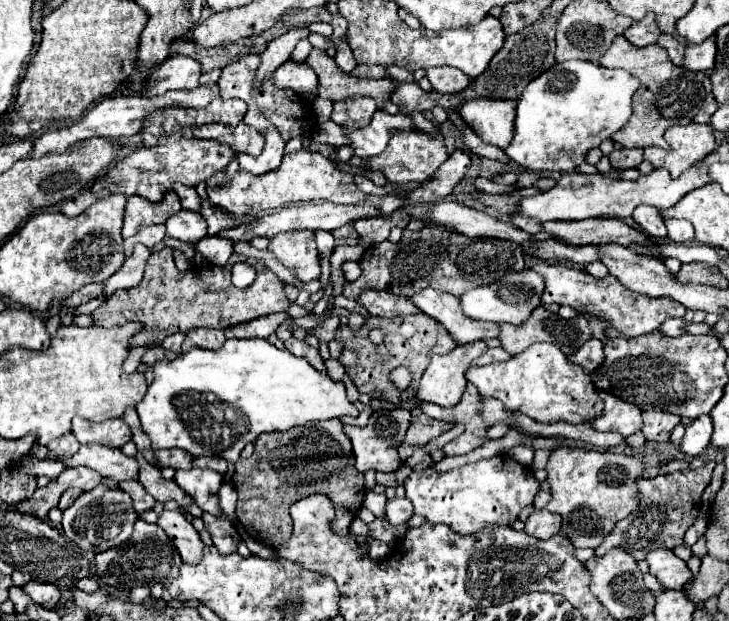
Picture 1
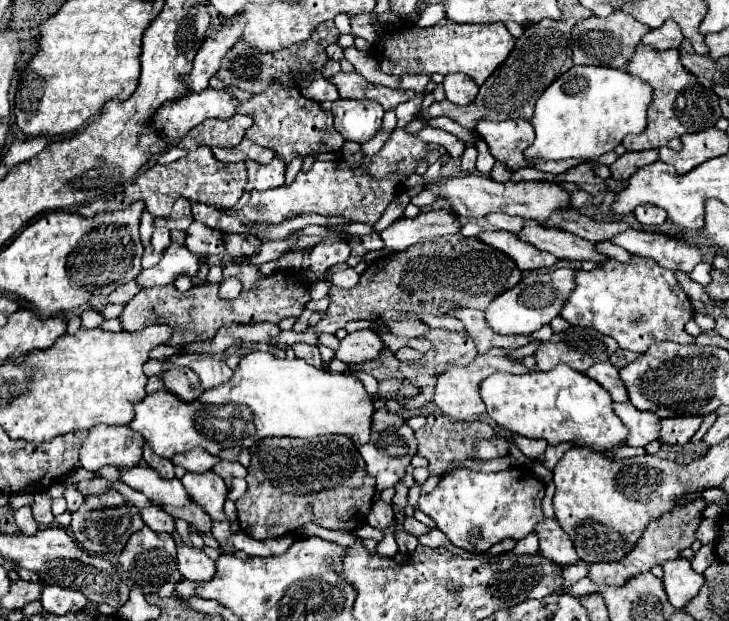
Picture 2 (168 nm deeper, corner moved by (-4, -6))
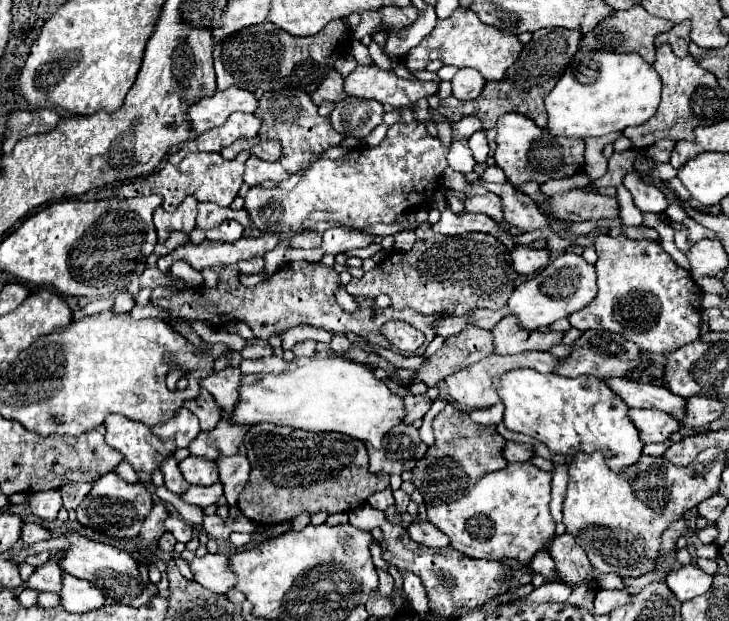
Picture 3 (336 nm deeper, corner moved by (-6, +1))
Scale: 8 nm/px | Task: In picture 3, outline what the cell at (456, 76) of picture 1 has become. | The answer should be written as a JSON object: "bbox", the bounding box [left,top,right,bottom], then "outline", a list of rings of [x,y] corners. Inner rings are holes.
{"bbox":[452,68,486,100],"outline":[[[460,68],[456,72],[456,76],[452,78],[452,88],[454,88],[454,96],[460,100],[474,100],[480,96],[482,88],[484,88],[486,80],[482,78],[480,72],[472,70],[472,68]]]}

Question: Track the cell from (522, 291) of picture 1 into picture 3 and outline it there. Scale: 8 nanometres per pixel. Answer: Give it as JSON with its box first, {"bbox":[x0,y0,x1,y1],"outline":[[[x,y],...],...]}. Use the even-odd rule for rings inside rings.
{"bbox":[506,252,596,330],"outline":[[[564,252],[556,260],[552,260],[542,272],[538,272],[534,278],[522,282],[514,288],[510,294],[506,306],[512,316],[518,318],[518,324],[524,330],[538,330],[546,328],[552,322],[566,318],[568,314],[580,310],[580,306],[592,302],[596,296],[596,270],[592,264],[588,264],[582,256]]]}

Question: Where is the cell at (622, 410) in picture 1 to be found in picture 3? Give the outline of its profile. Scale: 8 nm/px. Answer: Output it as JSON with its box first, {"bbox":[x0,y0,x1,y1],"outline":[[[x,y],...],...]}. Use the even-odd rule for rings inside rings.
{"bbox":[628,408,680,444],"outline":[[[630,408],[628,418],[634,422],[634,426],[640,432],[640,440],[644,444],[650,442],[664,442],[670,434],[678,432],[680,424],[676,418],[672,418],[668,412],[662,410],[640,410]]]}

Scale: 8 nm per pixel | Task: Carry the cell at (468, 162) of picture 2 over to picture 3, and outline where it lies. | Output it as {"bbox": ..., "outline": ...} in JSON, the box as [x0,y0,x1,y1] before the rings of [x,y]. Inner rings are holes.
{"bbox":[468,130,488,162],"outline":[[[480,130],[480,132],[476,132],[476,134],[472,134],[470,136],[470,140],[468,140],[468,144],[470,144],[470,150],[472,150],[472,156],[474,156],[474,160],[476,162],[486,162],[486,156],[488,156],[488,142],[486,142],[486,136],[484,136],[484,132]]]}

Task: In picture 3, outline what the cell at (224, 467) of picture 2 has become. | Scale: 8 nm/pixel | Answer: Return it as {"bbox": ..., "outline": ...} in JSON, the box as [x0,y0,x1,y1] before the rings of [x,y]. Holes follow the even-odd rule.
{"bbox":[216,454,250,506],"outline":[[[236,454],[230,458],[218,458],[216,466],[220,472],[220,482],[224,486],[224,496],[230,506],[236,506],[236,498],[240,490],[244,488],[248,474],[250,474],[248,458],[242,454]]]}

